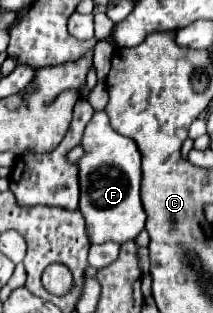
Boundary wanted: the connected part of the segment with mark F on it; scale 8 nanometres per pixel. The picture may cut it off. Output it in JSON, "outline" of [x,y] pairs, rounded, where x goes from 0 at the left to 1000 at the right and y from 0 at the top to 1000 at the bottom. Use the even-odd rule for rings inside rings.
{"outline":[[[451,358],[413,390],[385,441],[404,498],[366,511],[376,537],[376,677],[404,696],[423,780],[629,767],[676,735],[676,665],[657,645],[667,492],[620,441],[554,428],[507,383],[507,364]]]}

